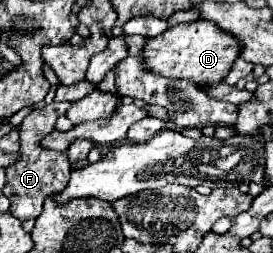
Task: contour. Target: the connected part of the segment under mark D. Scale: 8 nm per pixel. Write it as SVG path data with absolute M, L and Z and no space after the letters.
M209 20L177 24L165 30L161 36L147 40L147 44L141 50L145 70L177 80L193 80L195 84L203 84L203 86L221 82L229 74L237 56L239 56L239 42L231 34L221 32Z

